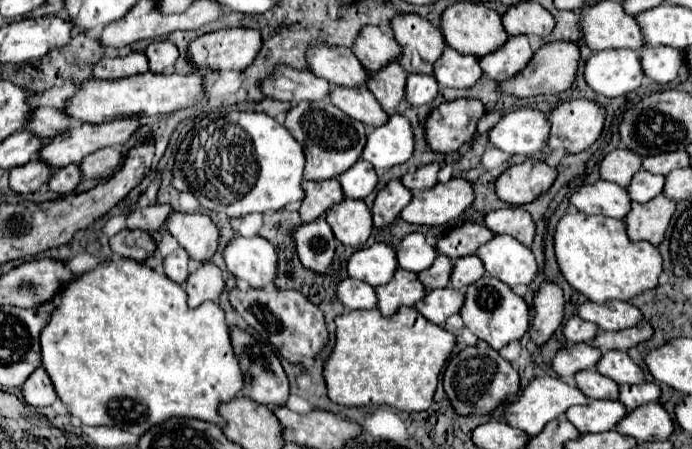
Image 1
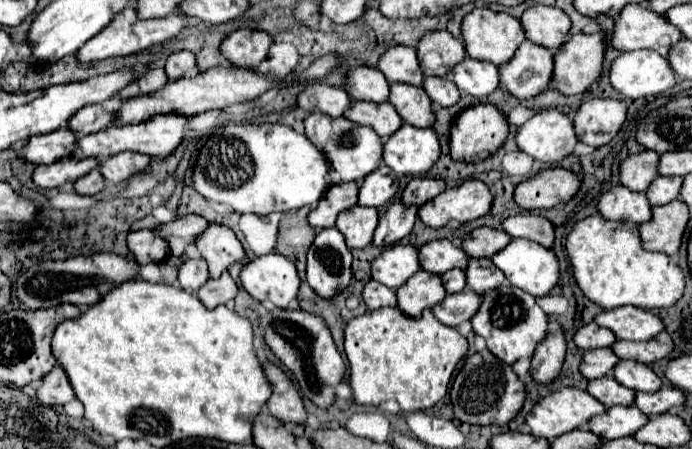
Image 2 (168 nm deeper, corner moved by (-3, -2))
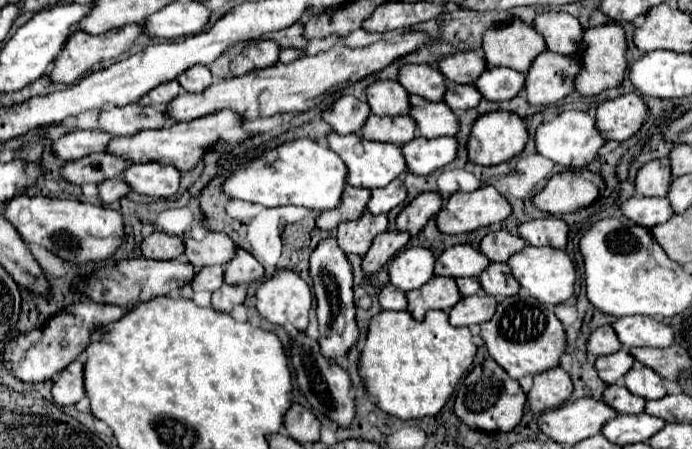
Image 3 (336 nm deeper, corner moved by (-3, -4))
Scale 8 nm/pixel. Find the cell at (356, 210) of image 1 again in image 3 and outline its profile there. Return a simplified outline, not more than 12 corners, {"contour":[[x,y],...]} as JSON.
{"contour":[[366,211],[338,225],[340,249],[364,255],[372,239],[388,229],[388,217]]}

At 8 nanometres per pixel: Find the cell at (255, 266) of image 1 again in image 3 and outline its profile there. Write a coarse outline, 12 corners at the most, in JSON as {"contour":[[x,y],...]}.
{"contour":[[294,271],[256,291],[258,313],[274,325],[308,329],[312,293]]}

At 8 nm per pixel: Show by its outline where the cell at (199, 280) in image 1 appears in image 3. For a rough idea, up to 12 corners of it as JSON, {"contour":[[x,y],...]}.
{"contour":[[224,285],[212,293],[212,307],[230,313],[246,301],[246,287]]}

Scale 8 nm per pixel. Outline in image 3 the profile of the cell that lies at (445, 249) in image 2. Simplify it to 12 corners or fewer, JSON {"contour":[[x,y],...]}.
{"contour":[[472,245],[448,247],[436,275],[478,277],[490,259]]}

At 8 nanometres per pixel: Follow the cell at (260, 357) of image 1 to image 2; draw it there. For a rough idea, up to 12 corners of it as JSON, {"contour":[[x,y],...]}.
{"contour":[[270,361],[262,369],[272,385],[268,411],[304,423],[302,397],[286,373]]}

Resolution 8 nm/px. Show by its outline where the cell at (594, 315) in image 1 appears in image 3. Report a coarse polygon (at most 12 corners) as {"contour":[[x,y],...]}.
{"contour":[[654,317],[612,323],[624,349],[670,347],[674,331]]}

